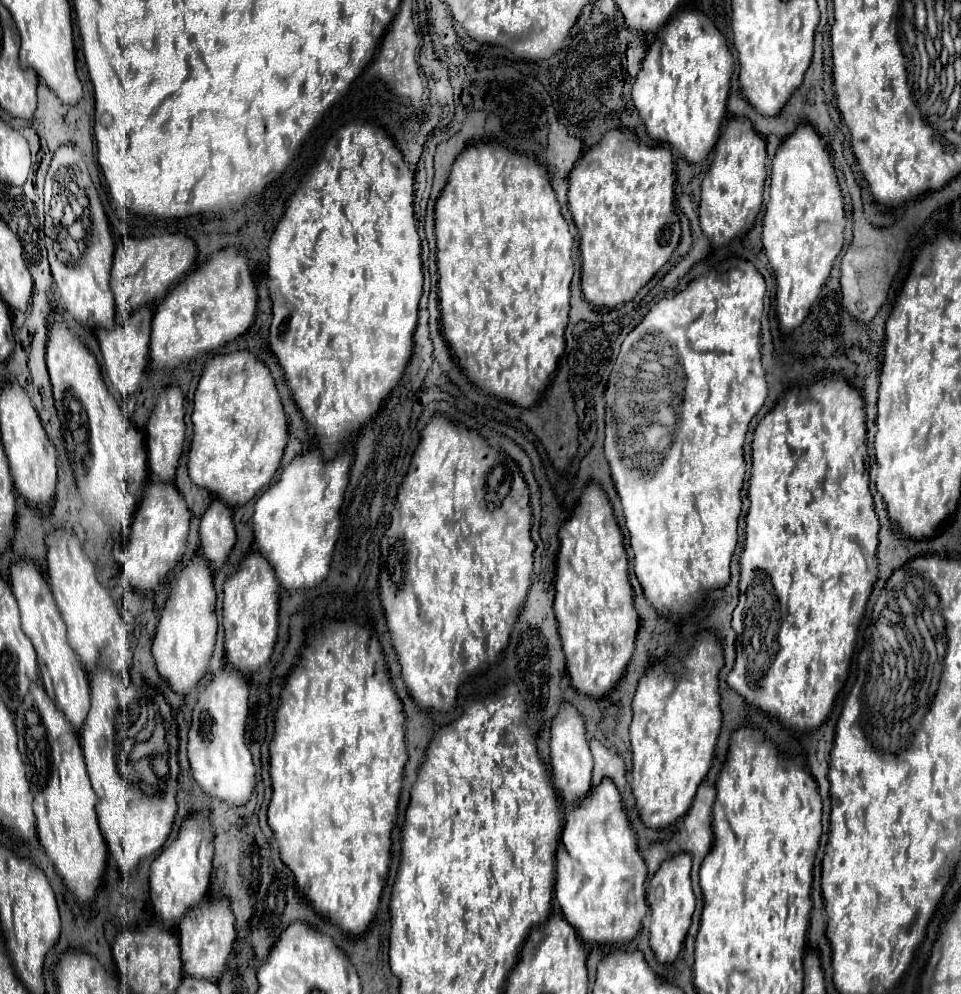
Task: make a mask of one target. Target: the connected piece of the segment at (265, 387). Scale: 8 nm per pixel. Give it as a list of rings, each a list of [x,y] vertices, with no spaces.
[[[235,351],[227,355],[215,355],[205,363],[193,397],[191,421],[193,437],[189,445],[187,467],[189,477],[195,485],[215,495],[221,495],[221,499],[229,505],[243,505],[257,491],[271,483],[275,471],[279,469],[283,449],[287,445],[287,417],[269,367],[263,361],[259,361],[253,353]]]

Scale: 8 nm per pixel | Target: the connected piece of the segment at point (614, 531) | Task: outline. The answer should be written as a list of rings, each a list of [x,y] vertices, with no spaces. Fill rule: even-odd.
[[[589,483],[577,505],[573,515],[559,529],[559,553],[557,553],[557,581],[555,581],[555,617],[559,621],[559,635],[563,641],[563,651],[567,659],[567,671],[571,677],[571,685],[593,697],[601,697],[609,693],[633,655],[635,635],[639,627],[639,615],[633,605],[633,589],[627,575],[627,553],[623,547],[623,535],[619,531],[617,519],[613,515],[611,503],[605,491],[597,483]]]

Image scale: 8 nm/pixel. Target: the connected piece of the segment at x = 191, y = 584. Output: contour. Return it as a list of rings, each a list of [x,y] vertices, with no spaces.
[[[191,559],[189,565],[169,583],[169,595],[161,611],[161,619],[153,639],[153,659],[157,671],[177,693],[187,693],[193,689],[209,667],[217,635],[215,617],[215,591],[213,573],[205,559]]]

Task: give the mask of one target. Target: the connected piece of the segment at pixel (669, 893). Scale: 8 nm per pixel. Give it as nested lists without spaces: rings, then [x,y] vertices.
[[[677,853],[671,859],[663,861],[659,871],[653,875],[647,889],[647,903],[651,909],[651,949],[661,963],[673,963],[683,941],[687,929],[691,925],[691,915],[695,911],[695,897],[691,889],[691,857],[689,853]]]

